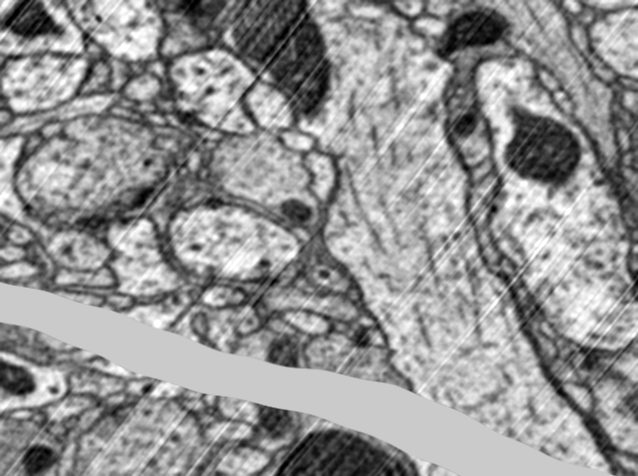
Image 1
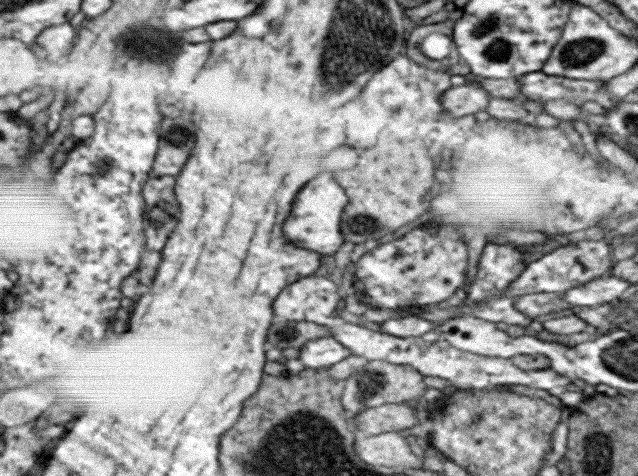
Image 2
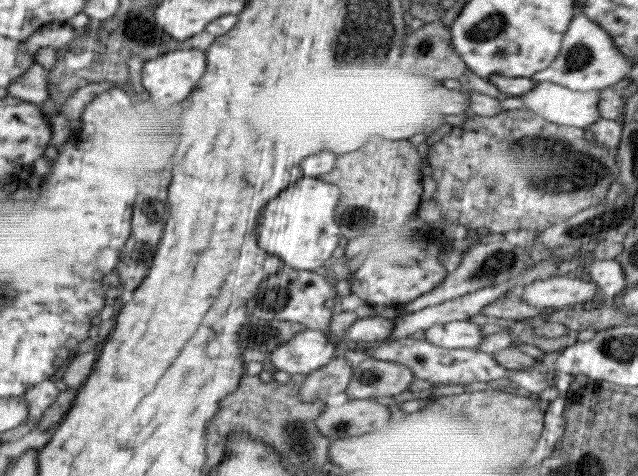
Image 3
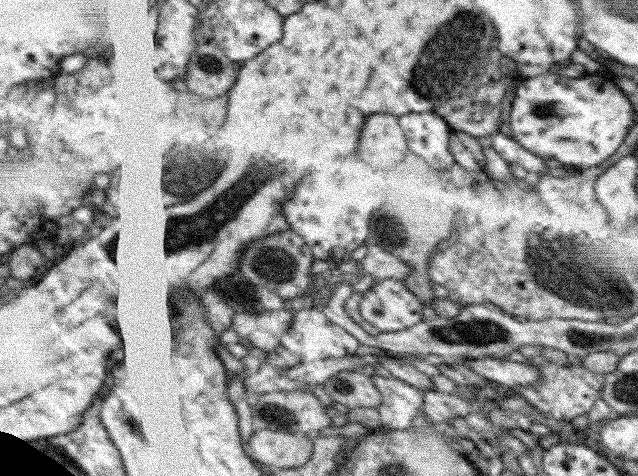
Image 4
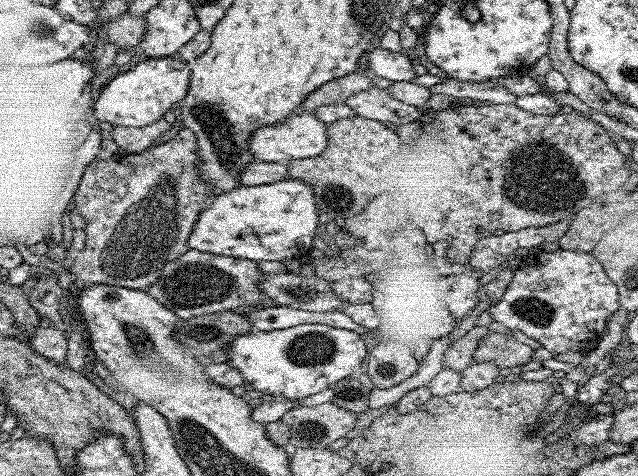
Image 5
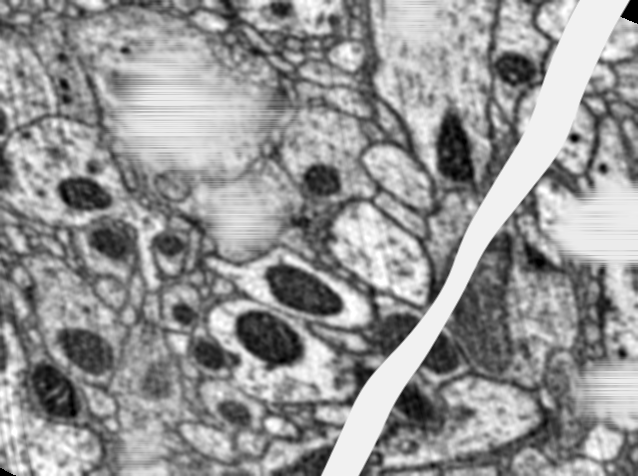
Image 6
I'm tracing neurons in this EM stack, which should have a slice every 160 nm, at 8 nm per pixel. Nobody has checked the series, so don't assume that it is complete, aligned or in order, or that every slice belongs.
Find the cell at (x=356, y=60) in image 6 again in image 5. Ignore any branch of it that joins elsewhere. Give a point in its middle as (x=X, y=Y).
(x=392, y=66)

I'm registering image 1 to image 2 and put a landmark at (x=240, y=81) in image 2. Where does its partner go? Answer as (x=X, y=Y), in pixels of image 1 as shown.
(x=396, y=58)

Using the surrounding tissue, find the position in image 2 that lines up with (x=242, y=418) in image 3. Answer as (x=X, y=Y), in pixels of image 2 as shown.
(x=249, y=419)

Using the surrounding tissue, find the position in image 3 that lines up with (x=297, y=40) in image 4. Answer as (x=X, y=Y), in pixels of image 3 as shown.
(x=219, y=71)

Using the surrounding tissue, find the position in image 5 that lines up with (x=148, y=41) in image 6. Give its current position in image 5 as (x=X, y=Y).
(x=551, y=147)

